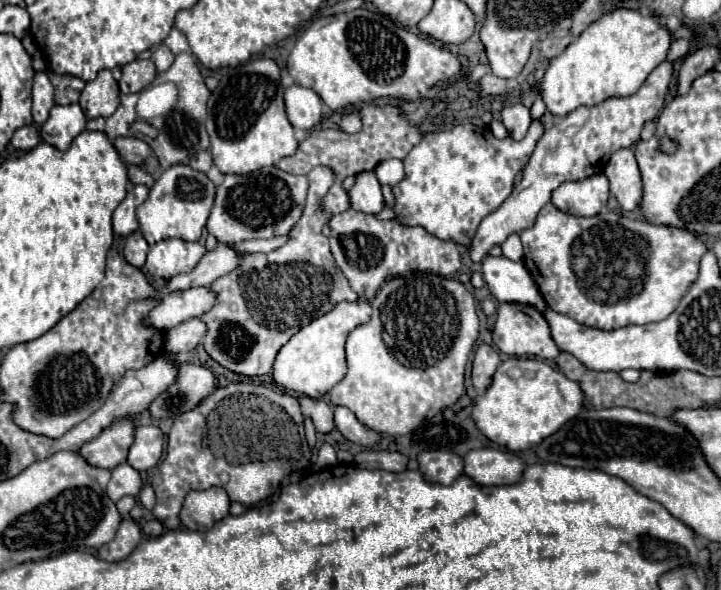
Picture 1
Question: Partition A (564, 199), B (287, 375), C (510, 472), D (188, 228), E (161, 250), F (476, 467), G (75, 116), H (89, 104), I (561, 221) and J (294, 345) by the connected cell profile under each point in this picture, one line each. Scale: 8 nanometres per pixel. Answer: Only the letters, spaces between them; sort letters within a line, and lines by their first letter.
A
B J
C F
D
E
G
H
I

